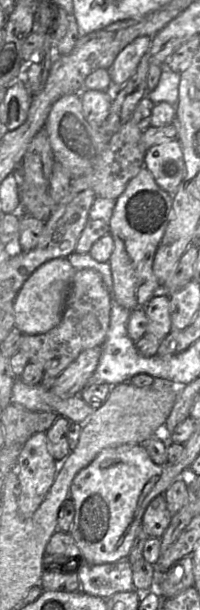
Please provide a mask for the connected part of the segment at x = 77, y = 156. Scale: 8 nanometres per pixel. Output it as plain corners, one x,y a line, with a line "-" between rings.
79,94
65,95
57,100
43,129
48,135
55,161
69,170
72,179
81,176
91,178
97,198
116,200
144,167
143,131
132,120
114,134
92,126
83,115

